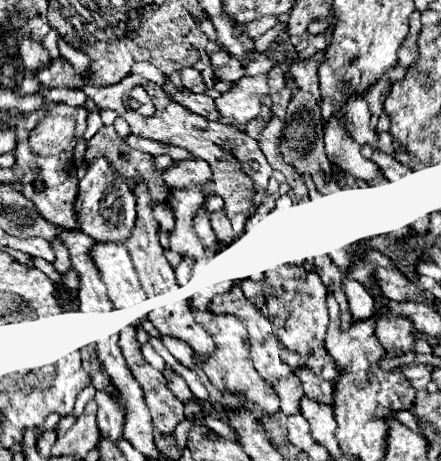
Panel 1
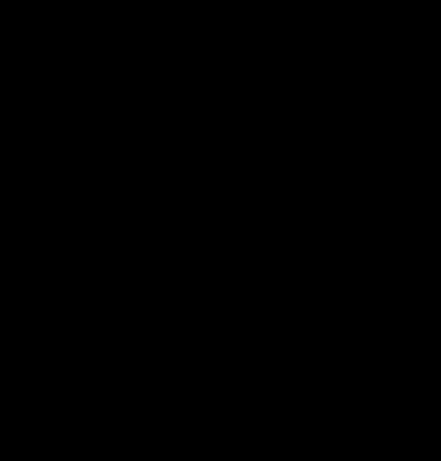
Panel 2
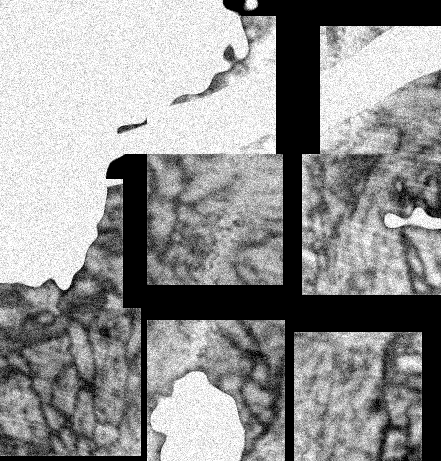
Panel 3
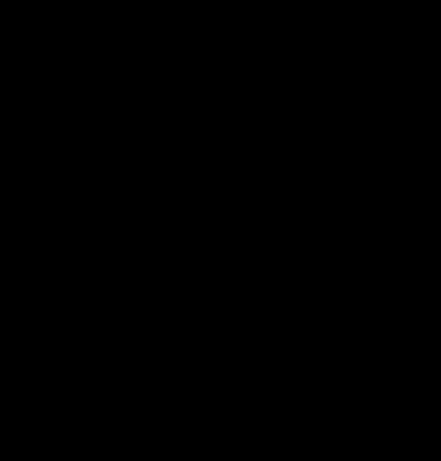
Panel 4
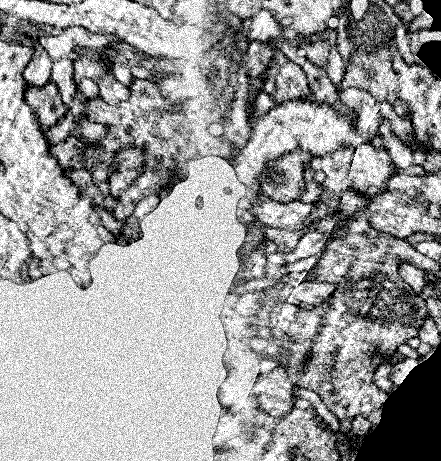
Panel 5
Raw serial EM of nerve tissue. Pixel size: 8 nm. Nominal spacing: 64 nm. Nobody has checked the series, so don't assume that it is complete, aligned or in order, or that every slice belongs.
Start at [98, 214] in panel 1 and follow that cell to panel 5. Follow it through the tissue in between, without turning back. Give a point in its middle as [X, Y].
[287, 184]

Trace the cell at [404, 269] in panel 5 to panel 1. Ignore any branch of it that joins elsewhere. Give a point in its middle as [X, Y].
[32, 57]

